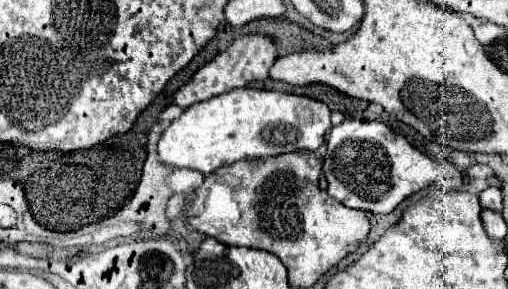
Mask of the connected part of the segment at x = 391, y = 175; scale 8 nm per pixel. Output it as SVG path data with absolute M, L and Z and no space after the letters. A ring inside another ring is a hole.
M345 119L329 131L323 173L329 181L329 195L345 207L391 213L409 195L437 183L437 161L417 151L403 135L381 121Z

